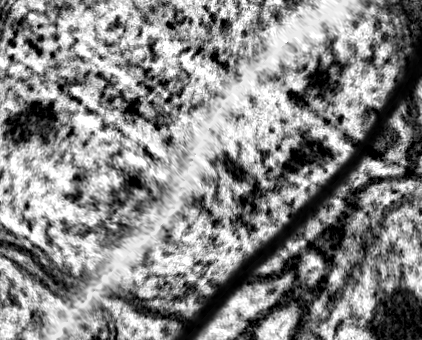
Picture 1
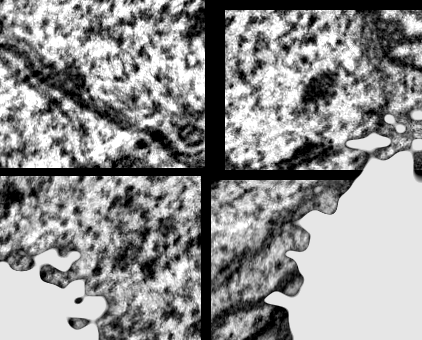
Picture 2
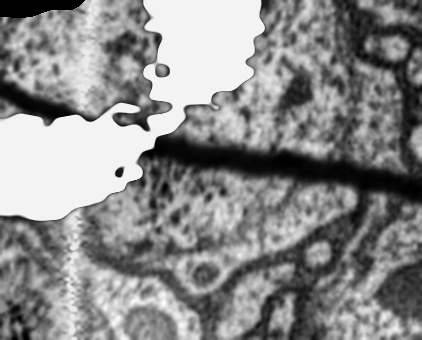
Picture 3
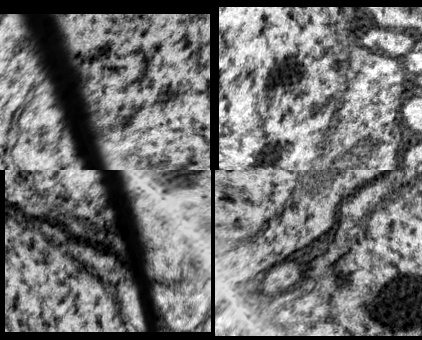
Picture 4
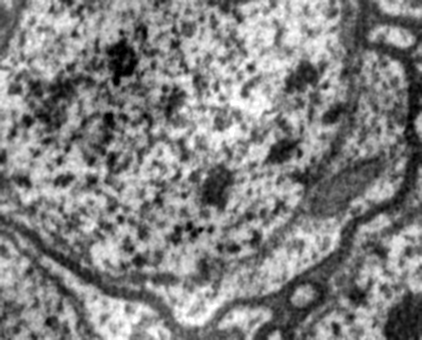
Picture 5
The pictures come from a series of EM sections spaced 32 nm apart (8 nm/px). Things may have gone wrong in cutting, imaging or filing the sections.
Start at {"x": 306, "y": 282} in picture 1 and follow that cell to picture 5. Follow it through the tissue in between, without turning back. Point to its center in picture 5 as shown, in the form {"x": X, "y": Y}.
{"x": 305, "y": 295}

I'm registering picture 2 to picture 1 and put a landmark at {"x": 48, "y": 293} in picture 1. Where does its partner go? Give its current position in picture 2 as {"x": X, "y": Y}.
{"x": 27, "y": 89}

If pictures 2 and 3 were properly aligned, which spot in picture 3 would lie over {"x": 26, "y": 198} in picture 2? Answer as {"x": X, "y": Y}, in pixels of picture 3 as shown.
{"x": 21, "y": 57}

